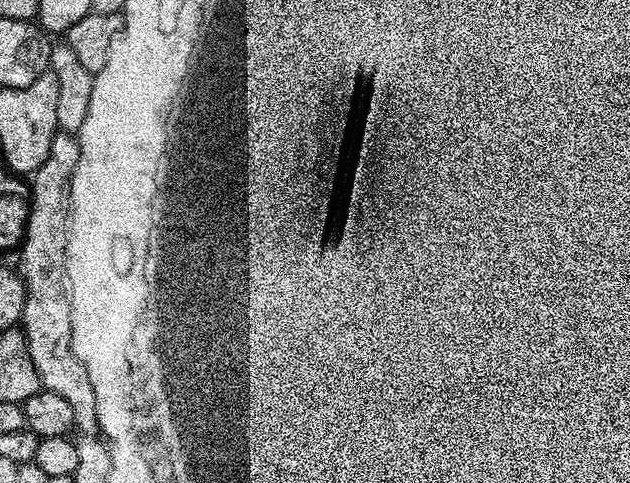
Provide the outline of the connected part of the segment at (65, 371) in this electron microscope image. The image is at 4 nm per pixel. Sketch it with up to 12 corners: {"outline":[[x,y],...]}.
{"outline":[[59,131],[32,176],[16,271],[38,383],[82,436],[96,390],[74,353],[66,286],[77,135]]}

